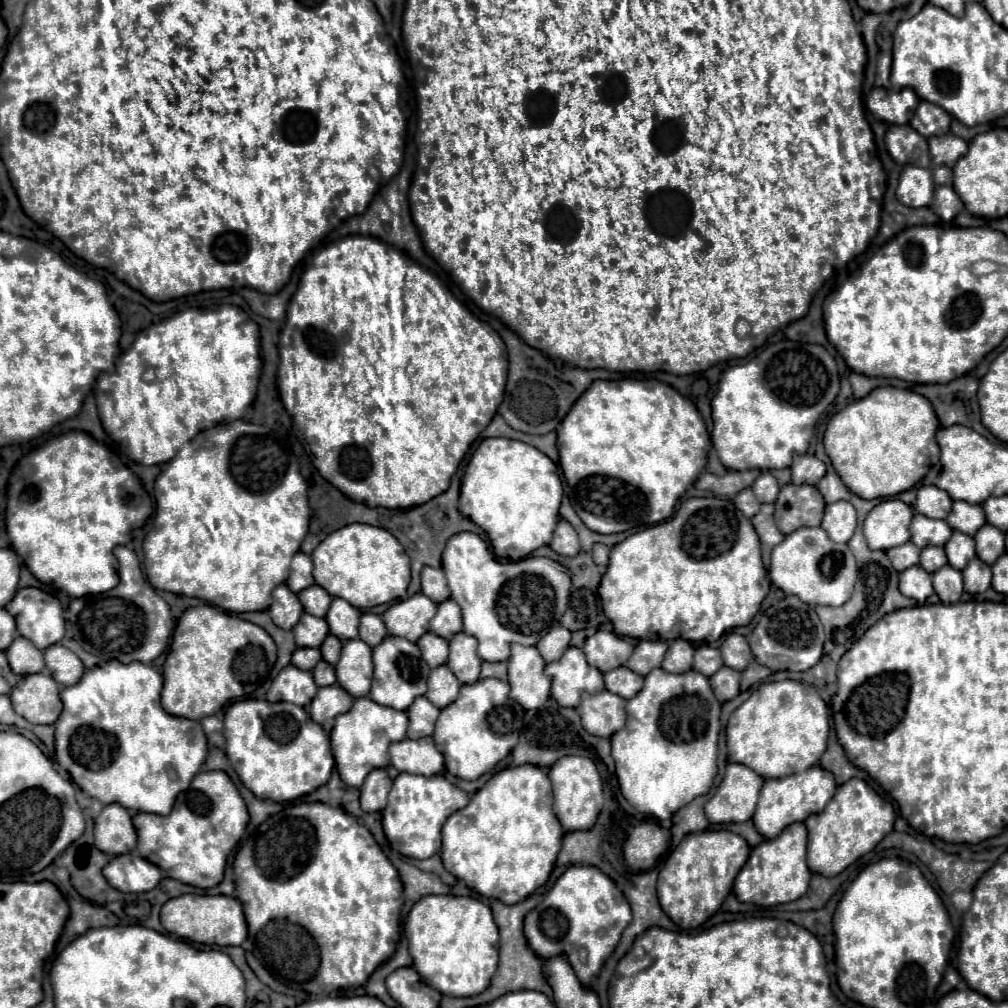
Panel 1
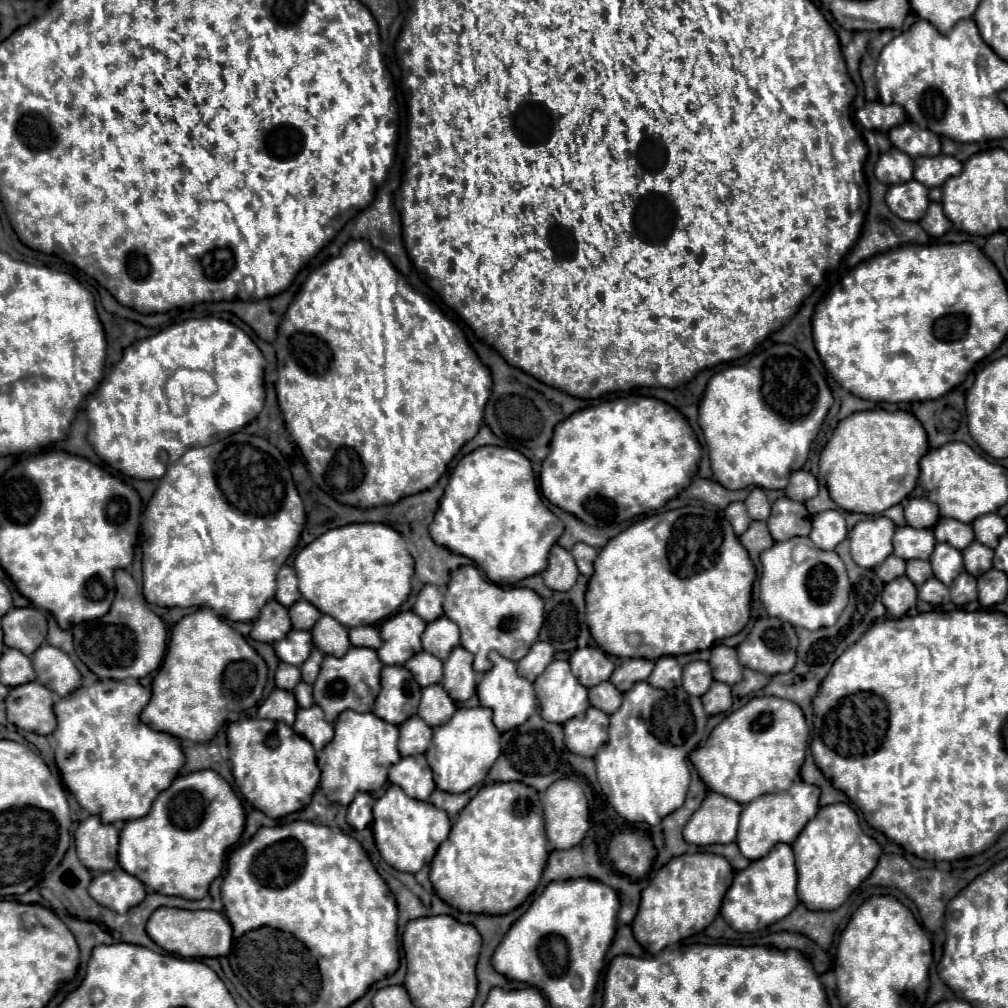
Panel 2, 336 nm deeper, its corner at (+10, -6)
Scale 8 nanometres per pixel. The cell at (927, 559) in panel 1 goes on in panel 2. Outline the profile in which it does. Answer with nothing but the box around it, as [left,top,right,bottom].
[906,560,932,584]

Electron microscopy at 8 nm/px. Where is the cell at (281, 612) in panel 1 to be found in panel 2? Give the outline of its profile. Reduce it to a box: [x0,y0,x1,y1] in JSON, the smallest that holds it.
[250,598,292,642]

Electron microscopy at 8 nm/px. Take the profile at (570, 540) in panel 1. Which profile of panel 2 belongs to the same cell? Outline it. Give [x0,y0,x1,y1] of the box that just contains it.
[542,544,578,592]

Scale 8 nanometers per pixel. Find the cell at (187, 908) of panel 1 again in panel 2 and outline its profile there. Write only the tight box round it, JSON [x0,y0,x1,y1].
[146,908,232,958]

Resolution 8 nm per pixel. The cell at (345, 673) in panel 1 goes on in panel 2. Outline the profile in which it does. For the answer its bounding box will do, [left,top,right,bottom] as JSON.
[314,646,382,722]

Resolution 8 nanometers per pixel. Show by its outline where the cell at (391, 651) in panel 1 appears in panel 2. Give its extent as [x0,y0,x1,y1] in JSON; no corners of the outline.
[374,666,420,724]

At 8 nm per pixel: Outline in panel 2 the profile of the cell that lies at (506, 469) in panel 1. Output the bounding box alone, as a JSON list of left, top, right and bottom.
[430,446,564,586]

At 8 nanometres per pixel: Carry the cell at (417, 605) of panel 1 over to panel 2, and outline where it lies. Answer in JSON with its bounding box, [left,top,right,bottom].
[378,610,426,664]

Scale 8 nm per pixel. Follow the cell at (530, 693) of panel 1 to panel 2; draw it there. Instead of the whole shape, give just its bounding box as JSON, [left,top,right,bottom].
[478,652,536,732]

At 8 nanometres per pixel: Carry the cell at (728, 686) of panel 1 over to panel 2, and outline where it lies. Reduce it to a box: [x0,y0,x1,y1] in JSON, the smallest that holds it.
[702,682,732,716]

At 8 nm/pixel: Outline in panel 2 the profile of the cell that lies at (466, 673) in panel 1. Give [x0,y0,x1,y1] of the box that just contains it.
[442,646,476,702]

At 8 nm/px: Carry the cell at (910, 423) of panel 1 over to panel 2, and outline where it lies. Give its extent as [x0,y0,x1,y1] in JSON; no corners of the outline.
[820,408,928,514]

